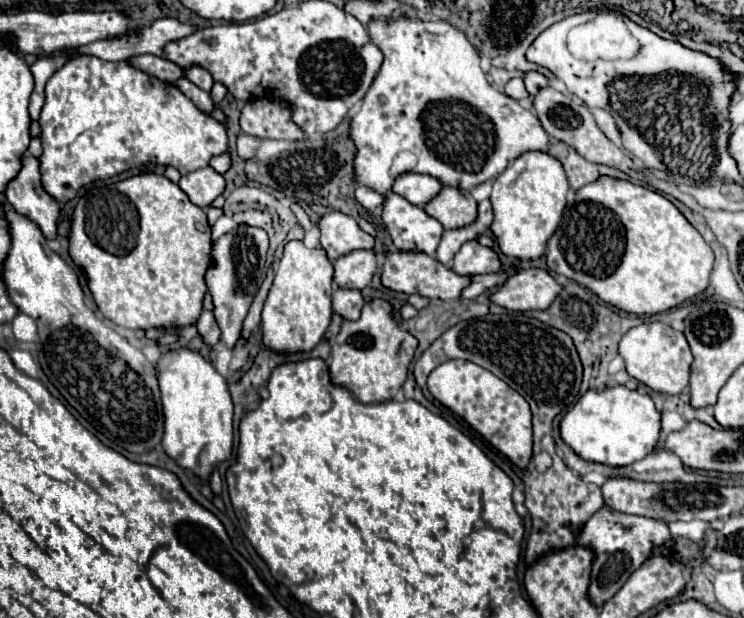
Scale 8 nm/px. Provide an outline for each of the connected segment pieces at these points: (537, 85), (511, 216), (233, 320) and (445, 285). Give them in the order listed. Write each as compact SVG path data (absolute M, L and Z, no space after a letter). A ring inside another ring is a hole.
M526 72L524 74L524 84L526 84L526 90L528 90L528 94L538 94L542 88L546 88L548 86L548 80L546 80L546 76L542 76L542 74L538 74L538 72Z
M526 152L516 158L492 186L490 202L494 210L494 222L490 226L500 252L508 258L538 260L544 256L548 236L556 232L566 208L568 180L564 168L546 152Z
M238 226L234 232L214 242L212 258L216 266L208 268L206 284L212 296L214 316L222 332L220 340L228 348L234 348L236 342L240 340L242 322L258 294L258 284L262 284L266 278L266 252L268 252L268 234L262 228L254 226Z
M386 252L384 262L380 264L382 274L382 286L394 292L404 292L404 294L420 294L426 298L442 298L442 300L458 300L462 288L470 284L470 276L458 276L450 268L444 268L436 258L424 254L424 252Z

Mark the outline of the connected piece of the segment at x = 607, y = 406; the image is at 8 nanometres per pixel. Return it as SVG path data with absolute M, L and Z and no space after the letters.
M612 386L604 388L602 392L592 392L588 390L560 420L560 434L562 440L584 460L588 462L598 462L606 466L628 466L644 456L648 456L658 442L658 432L660 432L660 412L654 408L654 402L650 396L640 394L636 390L628 390L626 386Z

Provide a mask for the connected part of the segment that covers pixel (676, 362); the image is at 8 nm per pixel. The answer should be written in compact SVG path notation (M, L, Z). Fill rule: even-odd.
M646 322L628 330L620 342L620 356L626 364L626 372L632 378L660 394L682 394L688 388L692 352L686 336L664 322Z

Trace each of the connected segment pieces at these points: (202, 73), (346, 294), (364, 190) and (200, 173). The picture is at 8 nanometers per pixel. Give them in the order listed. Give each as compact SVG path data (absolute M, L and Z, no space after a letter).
M200 66L186 68L186 70L184 70L184 76L186 76L192 84L196 84L198 88L202 88L202 90L206 90L206 92L210 92L210 88L212 88L212 84L214 84L210 72L204 70L204 68L200 68Z
M336 288L332 294L332 306L334 306L334 312L340 314L344 320L358 320L360 310L364 306L364 298L360 290Z
M358 186L358 188L356 188L356 200L358 200L366 210L376 210L376 208L382 208L382 206L384 206L386 196L384 196L384 194L378 194L376 190L372 190L372 188L368 188L368 186Z
M206 166L196 172L184 174L180 178L178 186L188 194L188 198L196 206L206 208L216 200L216 196L220 196L224 192L224 178L220 174L216 174L210 166Z

